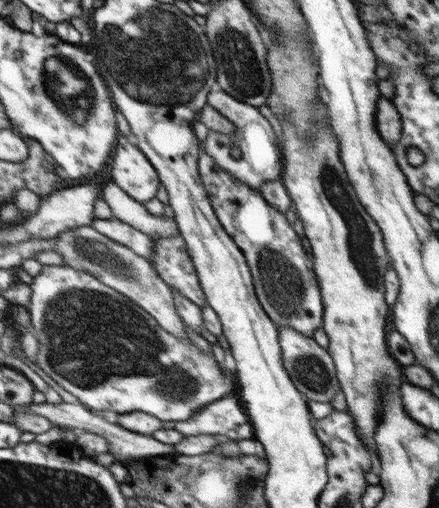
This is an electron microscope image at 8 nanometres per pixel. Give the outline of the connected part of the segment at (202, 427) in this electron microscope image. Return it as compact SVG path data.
M231 392L228 396L205 406L189 422L176 422L175 430L185 436L195 436L195 434L228 436L247 422L250 421L242 407L239 394Z

